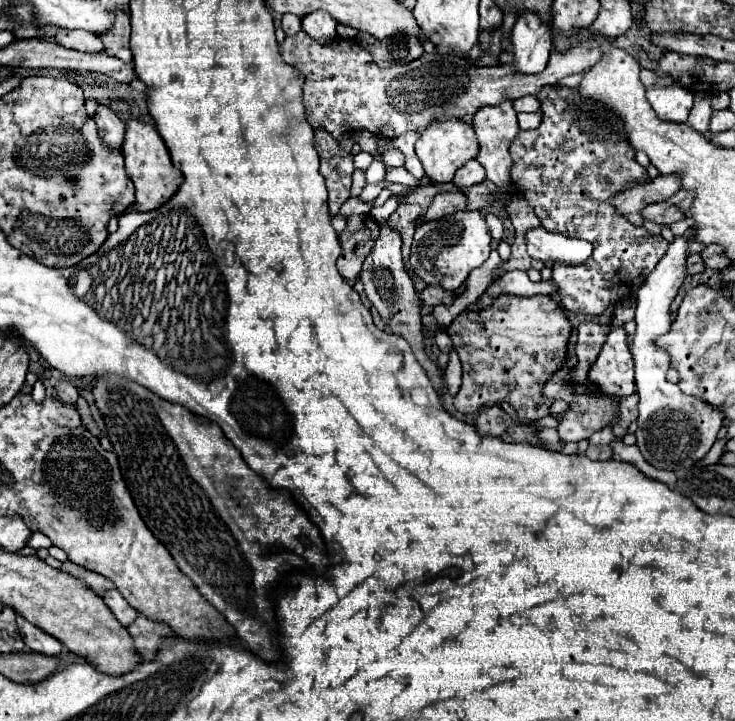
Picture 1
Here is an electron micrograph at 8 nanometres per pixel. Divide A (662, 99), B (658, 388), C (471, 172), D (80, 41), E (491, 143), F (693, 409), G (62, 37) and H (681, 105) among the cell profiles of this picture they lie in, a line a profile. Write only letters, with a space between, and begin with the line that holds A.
A H
B F
C
D G
E

